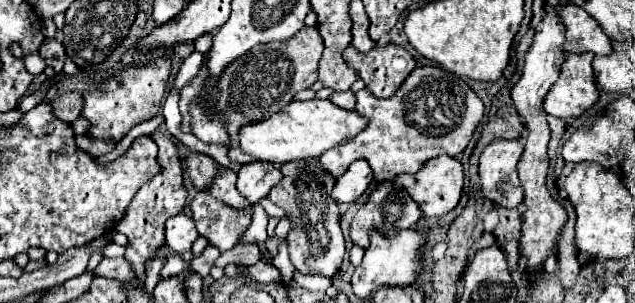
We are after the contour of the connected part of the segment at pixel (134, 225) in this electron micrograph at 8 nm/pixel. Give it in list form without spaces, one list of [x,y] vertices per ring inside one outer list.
[[[153,132],[151,138],[159,146],[157,162],[161,166],[161,172],[155,174],[147,184],[141,186],[141,190],[131,200],[123,220],[117,226],[117,232],[125,234],[129,238],[125,258],[131,264],[131,268],[135,272],[135,280],[139,280],[141,286],[145,284],[145,266],[147,266],[147,262],[165,244],[165,222],[167,222],[167,218],[179,214],[183,210],[183,206],[185,206],[185,200],[187,200],[187,192],[183,188],[183,176],[181,176],[183,172],[181,172],[179,150],[175,146],[175,142],[169,136],[161,134],[161,132]]]

